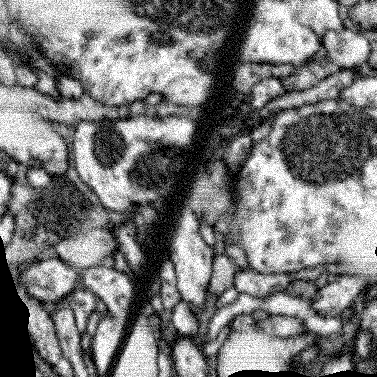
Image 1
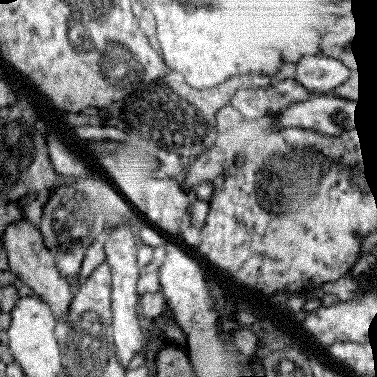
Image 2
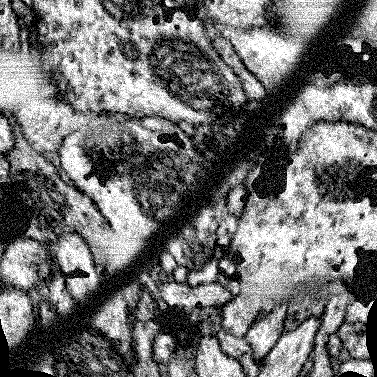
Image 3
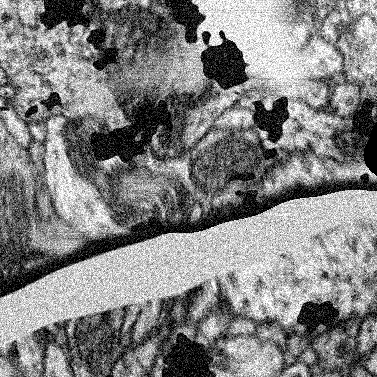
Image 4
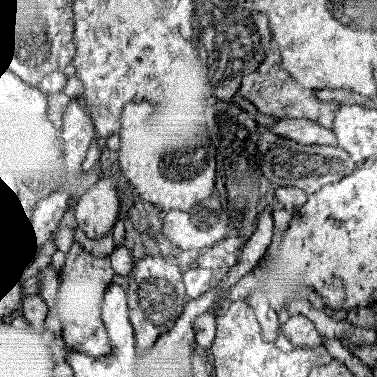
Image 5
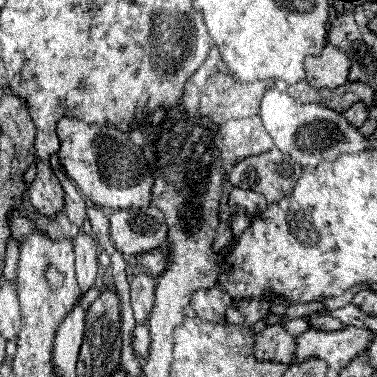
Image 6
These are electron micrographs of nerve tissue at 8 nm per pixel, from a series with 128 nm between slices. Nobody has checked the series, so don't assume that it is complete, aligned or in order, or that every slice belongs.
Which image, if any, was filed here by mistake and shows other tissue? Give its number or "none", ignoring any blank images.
none

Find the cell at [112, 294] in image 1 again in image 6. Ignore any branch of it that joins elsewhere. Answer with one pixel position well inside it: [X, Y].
[47, 194]

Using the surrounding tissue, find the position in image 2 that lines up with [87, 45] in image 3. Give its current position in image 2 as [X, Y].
[30, 19]

